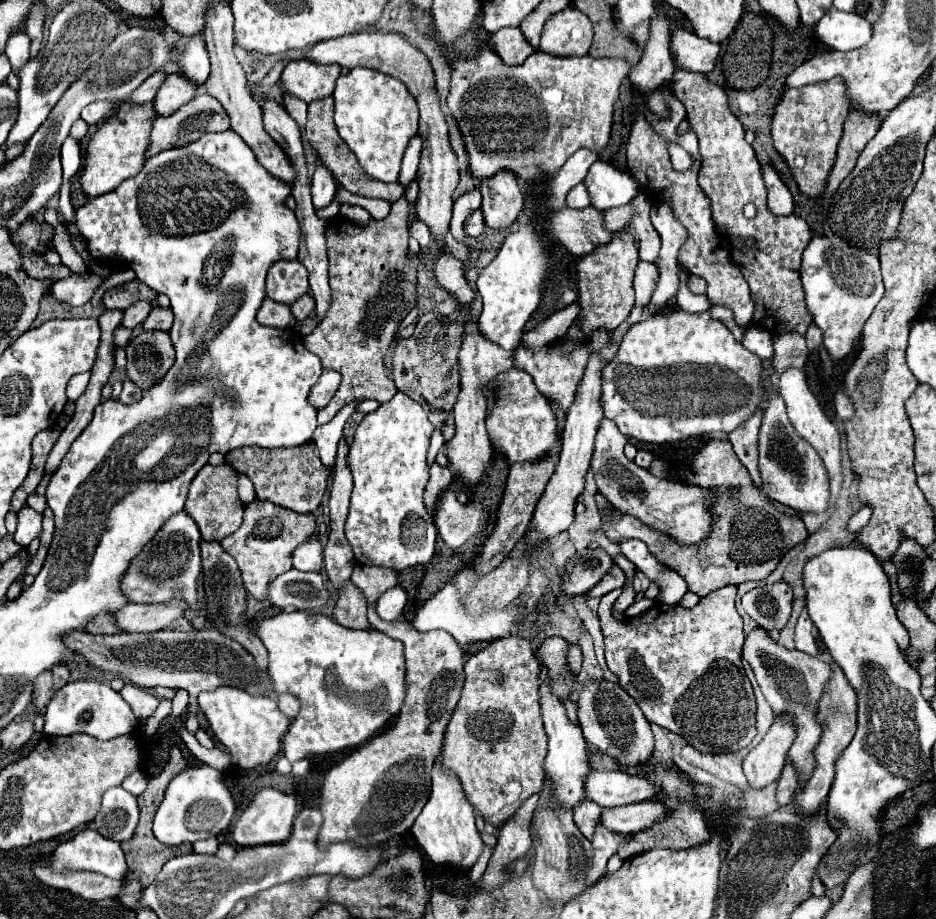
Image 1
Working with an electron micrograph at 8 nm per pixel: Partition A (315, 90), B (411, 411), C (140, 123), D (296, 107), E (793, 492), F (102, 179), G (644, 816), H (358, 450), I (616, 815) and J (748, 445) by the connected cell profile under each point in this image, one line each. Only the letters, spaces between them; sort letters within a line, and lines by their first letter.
A
B H
C F
D
E
G I
J

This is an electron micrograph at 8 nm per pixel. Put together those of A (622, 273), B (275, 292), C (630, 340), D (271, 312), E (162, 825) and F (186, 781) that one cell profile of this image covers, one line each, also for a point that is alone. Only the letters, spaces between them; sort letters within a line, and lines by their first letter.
A
B
C
D
E F

